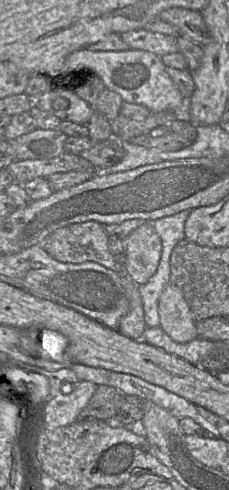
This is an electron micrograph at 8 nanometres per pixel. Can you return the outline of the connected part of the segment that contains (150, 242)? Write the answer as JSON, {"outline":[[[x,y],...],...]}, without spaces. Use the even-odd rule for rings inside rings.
{"outline":[[[146,222],[124,239],[124,271],[137,285],[142,285],[155,274],[161,254],[162,242],[154,226]]]}

